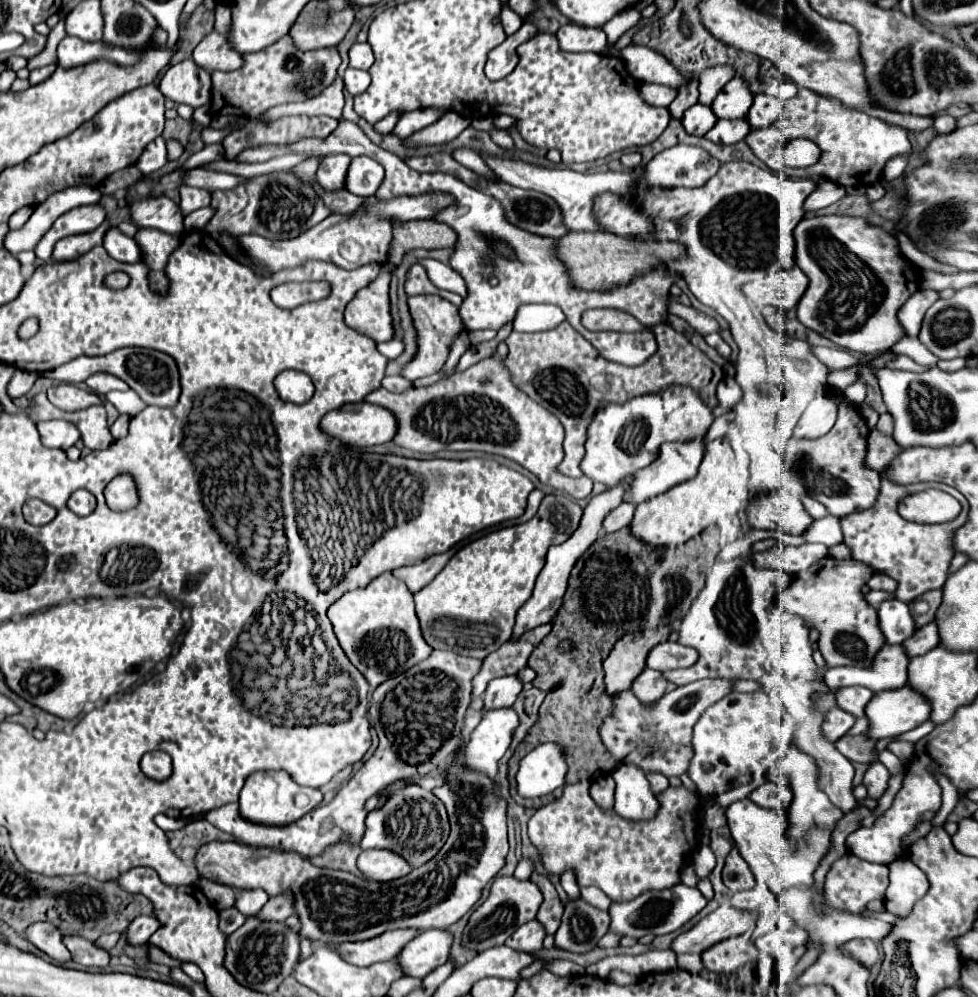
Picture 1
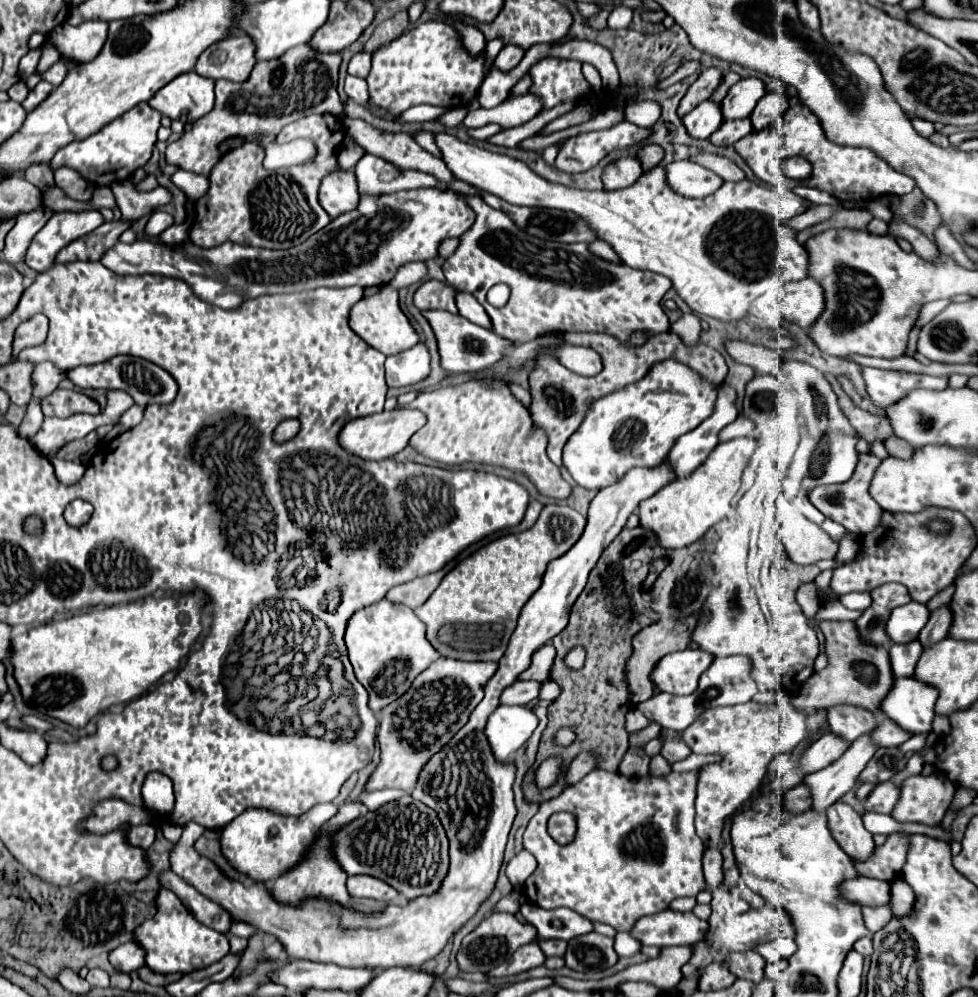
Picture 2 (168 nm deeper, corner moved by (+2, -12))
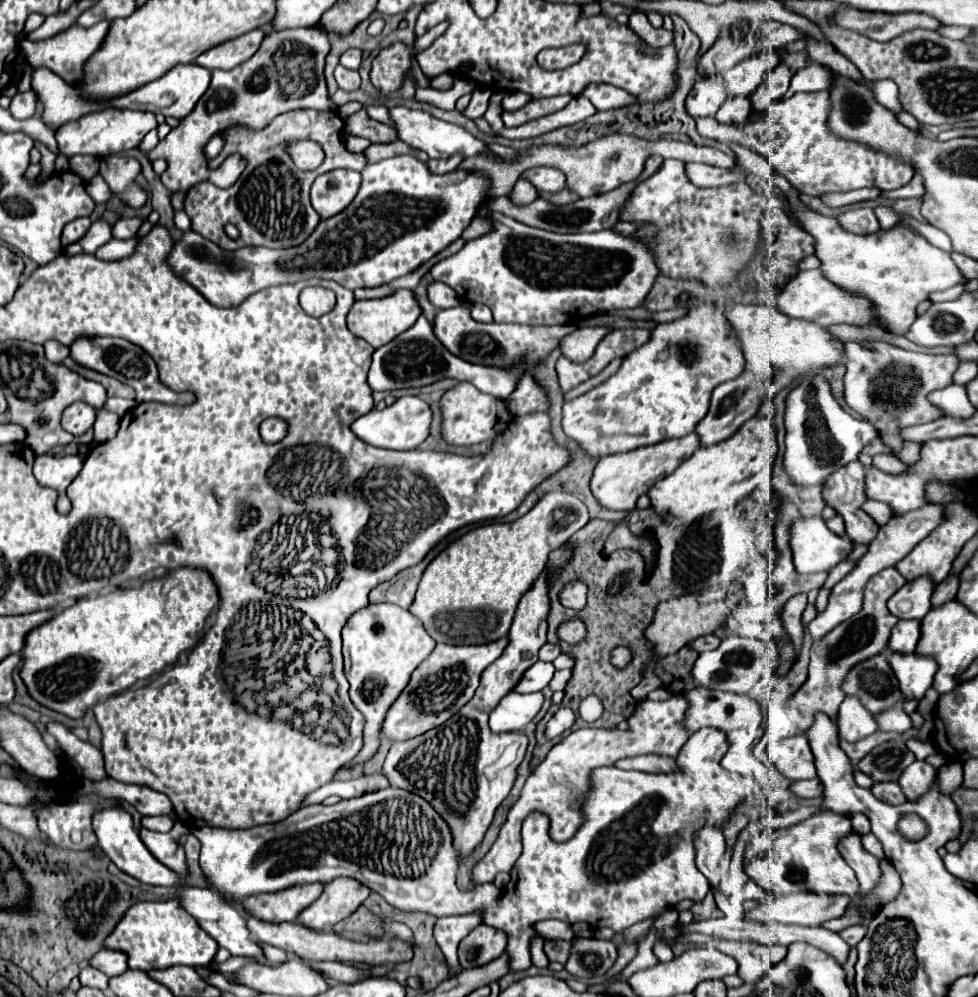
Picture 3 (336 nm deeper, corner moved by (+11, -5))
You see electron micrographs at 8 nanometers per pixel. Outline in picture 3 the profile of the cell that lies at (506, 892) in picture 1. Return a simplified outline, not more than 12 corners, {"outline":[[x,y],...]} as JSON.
{"outline":[[478,924],[458,944],[462,968],[506,950],[508,934]]}

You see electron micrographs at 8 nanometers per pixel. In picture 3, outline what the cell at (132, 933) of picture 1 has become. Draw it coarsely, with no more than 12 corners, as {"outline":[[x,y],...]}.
{"outline":[[102,948],[90,966],[108,978],[128,970],[126,954]]}

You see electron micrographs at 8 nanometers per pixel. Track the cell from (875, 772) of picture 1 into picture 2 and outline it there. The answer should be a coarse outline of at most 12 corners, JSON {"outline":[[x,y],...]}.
{"outline":[[879,783],[865,811],[891,815],[899,799],[895,783]]}

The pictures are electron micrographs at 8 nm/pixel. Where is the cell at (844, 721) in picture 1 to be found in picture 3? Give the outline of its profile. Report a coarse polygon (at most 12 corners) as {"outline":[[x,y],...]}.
{"outline":[[804,734],[770,750],[778,772],[792,782],[816,776]]}

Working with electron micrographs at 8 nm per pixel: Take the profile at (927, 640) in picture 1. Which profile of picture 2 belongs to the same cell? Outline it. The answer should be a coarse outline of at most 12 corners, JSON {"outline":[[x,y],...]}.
{"outline":[[949,605],[931,611],[919,641],[925,647],[949,633],[953,613]]}

